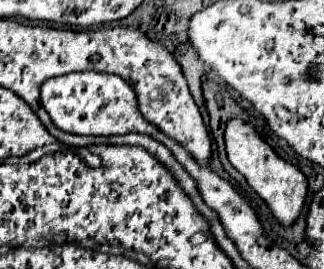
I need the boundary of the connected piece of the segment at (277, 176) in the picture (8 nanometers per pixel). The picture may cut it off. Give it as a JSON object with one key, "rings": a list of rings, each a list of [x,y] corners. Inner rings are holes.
{"rings":[[[233,117],[227,121],[225,125],[225,149],[227,149],[227,157],[231,161],[231,165],[245,175],[247,183],[251,185],[251,189],[263,197],[271,209],[271,213],[275,215],[275,219],[283,225],[291,225],[301,209],[303,209],[303,201],[307,195],[307,179],[305,175],[293,167],[291,163],[283,161],[265,141],[263,137],[245,121],[241,121],[239,117]]]}

